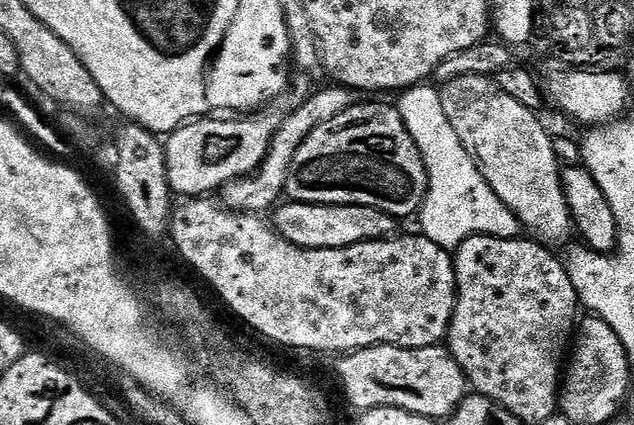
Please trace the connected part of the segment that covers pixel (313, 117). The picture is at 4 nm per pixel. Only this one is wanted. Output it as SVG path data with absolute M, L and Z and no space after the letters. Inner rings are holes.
M328 84L320 89L324 88L325 90L320 90L317 94L316 91L309 93L308 97L299 103L300 107L297 110L289 109L287 111L282 128L278 128L272 146L268 150L267 156L264 157L263 164L256 169L256 173L249 174L247 178L227 182L222 187L218 198L227 209L238 210L245 214L263 215L264 210L271 211L281 201L286 176L290 172L290 164L294 164L294 152L298 152L298 148L302 148L306 136L310 136L310 132L314 132L314 128L326 124L326 120L330 120L334 116L342 116L342 112L357 105L357 91L335 84Z

